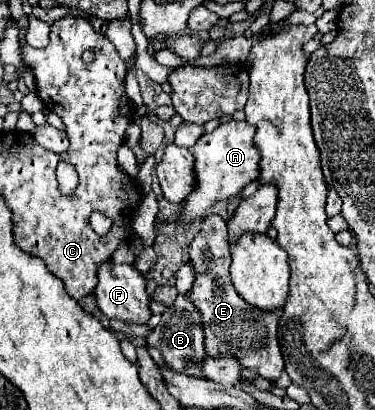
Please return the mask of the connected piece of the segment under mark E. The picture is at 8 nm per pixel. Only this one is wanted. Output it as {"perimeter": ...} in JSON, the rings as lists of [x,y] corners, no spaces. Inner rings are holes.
{"perimeter":[[[207,215],[201,225],[197,237],[189,245],[189,261],[195,273],[193,287],[187,291],[189,301],[201,315],[203,331],[205,331],[205,353],[209,357],[221,357],[223,353],[233,355],[245,369],[255,369],[259,377],[277,381],[283,371],[283,355],[277,339],[277,325],[281,311],[267,313],[243,301],[243,297],[235,291],[229,265],[229,239],[227,239],[227,223],[221,215]]]}

